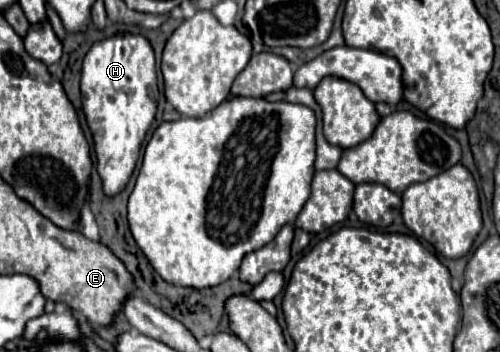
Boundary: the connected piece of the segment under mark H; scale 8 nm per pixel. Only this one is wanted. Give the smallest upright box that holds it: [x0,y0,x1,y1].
[80,34,158,196]

